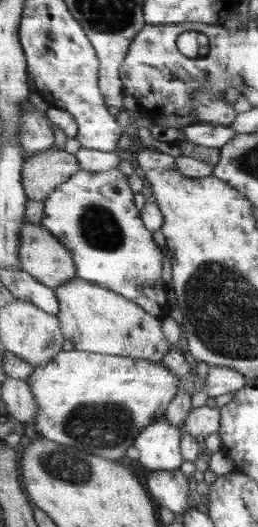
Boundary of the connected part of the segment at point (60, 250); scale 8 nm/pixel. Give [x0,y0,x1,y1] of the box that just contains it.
[18,220,77,289]

